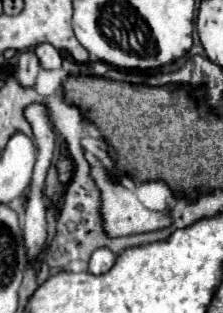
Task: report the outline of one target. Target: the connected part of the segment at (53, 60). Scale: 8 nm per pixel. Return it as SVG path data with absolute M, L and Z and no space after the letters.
M39 44L33 52L37 54L41 68L47 68L47 70L61 68L61 56L59 56L59 52L57 52L53 46L49 46L49 44Z

